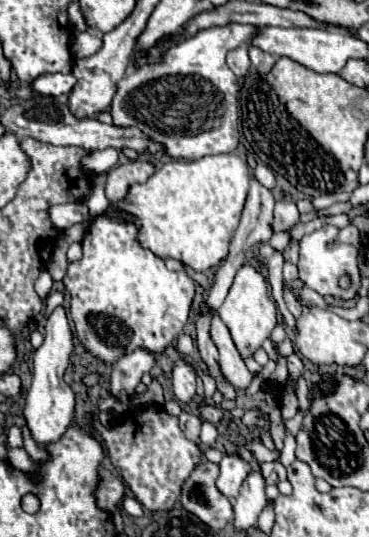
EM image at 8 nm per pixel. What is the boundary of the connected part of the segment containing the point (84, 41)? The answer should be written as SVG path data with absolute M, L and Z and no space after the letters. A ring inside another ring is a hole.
M89 29L89 31L85 31L85 33L79 33L79 31L77 31L77 33L73 35L73 41L71 41L71 51L73 51L73 55L75 55L77 59L81 59L81 57L89 57L89 55L97 53L99 47L101 47L101 37L103 37L103 33L97 31L97 29Z

